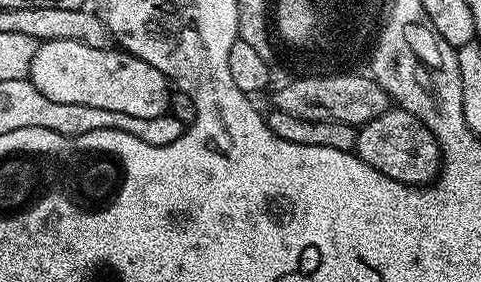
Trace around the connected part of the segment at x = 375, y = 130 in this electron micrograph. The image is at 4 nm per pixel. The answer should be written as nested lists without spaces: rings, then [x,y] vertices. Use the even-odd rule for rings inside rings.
[[[400,109],[384,111],[379,117],[361,124],[357,132],[358,155],[364,166],[383,173],[383,177],[391,177],[400,183],[410,185],[429,185],[436,180],[441,169],[441,147],[436,135],[411,113]]]

